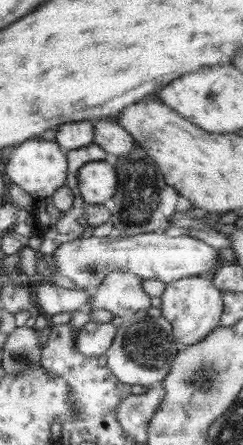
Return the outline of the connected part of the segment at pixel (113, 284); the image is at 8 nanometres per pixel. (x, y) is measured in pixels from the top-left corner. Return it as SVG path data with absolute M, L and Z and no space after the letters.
M125 271L110 273L92 296L90 308L108 310L116 317L125 319L139 311L153 308L151 295L143 289L141 276Z

